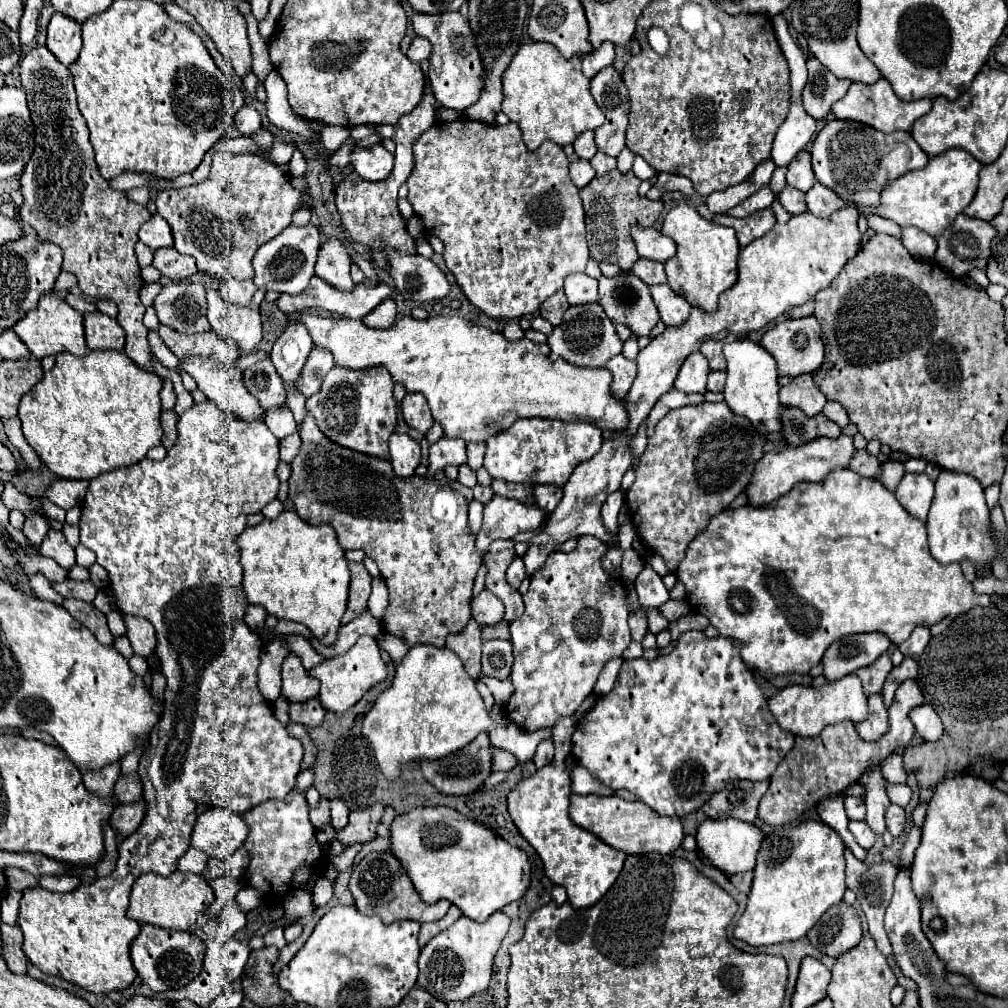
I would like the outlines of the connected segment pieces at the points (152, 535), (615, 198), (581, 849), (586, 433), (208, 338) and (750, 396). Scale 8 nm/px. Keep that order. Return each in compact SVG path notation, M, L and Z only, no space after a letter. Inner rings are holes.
M206 398L204 402L194 404L190 410L186 410L180 416L180 420L178 420L178 442L176 442L176 446L172 446L168 450L168 456L164 460L156 462L156 460L150 460L150 458L142 458L134 466L126 466L126 468L118 468L118 470L100 474L100 476L90 480L88 492L84 496L84 508L82 508L82 516L80 516L80 542L86 548L94 550L96 552L96 562L108 570L110 590L118 598L118 610L124 612L124 614L132 614L132 616L144 616L156 628L156 640L158 640L156 656L160 660L162 674L168 680L166 692L164 692L162 718L160 718L156 730L152 730L152 734L150 734L150 742L148 742L148 746L146 746L146 750L140 758L140 768L138 768L142 788L144 788L146 814L144 814L144 820L138 826L138 830L120 842L118 862L116 862L114 872L94 880L92 884L82 884L76 890L66 892L66 894L50 892L50 890L44 890L40 886L28 888L28 890L24 890L24 896L20 900L18 926L24 932L22 950L28 956L28 960L34 962L34 966L38 966L44 974L60 976L60 978L64 978L64 980L68 980L68 982L72 982L72 984L88 990L88 992L104 994L104 992L112 992L112 990L124 990L126 986L130 986L134 982L136 970L134 970L132 960L130 960L130 942L138 936L140 924L126 916L130 888L132 888L134 880L144 872L156 872L156 874L168 876L176 870L176 858L180 858L180 854L184 854L184 850L190 848L188 838L190 838L192 826L196 822L196 806L198 804L222 806L222 808L232 810L234 814L242 814L242 812L250 810L252 806L258 806L260 802L274 800L274 798L282 800L296 786L296 774L300 772L300 764L302 764L302 756L304 756L302 742L298 738L290 736L288 730L276 720L276 716L272 714L272 706L264 700L262 694L260 694L260 714L256 714L256 686L258 686L256 642L262 642L262 640L244 622L244 610L248 606L248 600L246 600L244 590L242 590L240 550L236 546L236 538L246 528L246 516L260 512L278 494L278 484L280 484L278 476L276 476L278 460L280 460L278 458L278 438L274 438L274 434L268 430L264 420L258 418L256 422L254 420L248 422L244 418L230 416Z
M612 170L604 176L596 176L588 186L580 190L580 198L584 200L584 210L586 210L586 240L590 248L590 256L596 262L606 262L606 264L616 264L622 270L632 270L634 262L638 260L636 246L630 238L630 226L640 224L640 226L652 226L660 212L662 212L662 200L648 200L638 196L638 186L640 178L634 176L634 172L618 172Z
M556 756L548 766L544 766L544 770L538 770L534 776L520 780L508 794L508 812L520 834L540 854L546 876L554 884L566 888L568 902L572 906L588 908L596 904L614 884L624 866L626 854L572 822L568 814L572 780L564 760L566 758Z
M520 418L508 430L486 440L484 468L492 478L512 484L554 484L562 488L574 468L592 458L602 446L602 430L590 422L562 422L544 418Z
M160 324L160 336L178 358L208 356L224 364L234 364L240 358L240 350L236 342L220 338L214 330L206 330L200 334L182 334L178 330Z
M742 336L730 344L724 346L724 356L728 360L728 380L724 388L724 400L728 406L744 414L748 420L758 424L762 434L770 438L780 436L780 402L778 402L778 372L776 372L776 360L758 344L752 342L748 336Z

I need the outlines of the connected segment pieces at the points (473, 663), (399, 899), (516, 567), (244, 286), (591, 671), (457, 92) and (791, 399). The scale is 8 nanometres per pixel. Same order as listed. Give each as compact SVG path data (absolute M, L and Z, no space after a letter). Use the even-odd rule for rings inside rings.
M468 622L460 634L450 634L446 646L454 650L462 662L466 672L476 680L480 674L480 656L482 656L482 640L480 640L480 626L476 622Z
M386 850L386 852L370 852L360 860L360 864L354 868L350 878L350 892L354 896L354 906L366 914L366 916L378 916L384 922L396 922L396 920L418 920L418 922L434 922L440 920L448 908L448 900L438 900L434 904L426 904L420 900L420 894L414 890L414 884L410 882L410 876L404 872L402 862Z
M514 556L514 560L512 560L510 566L508 566L508 572L506 572L508 584L514 586L514 588L518 588L520 582L522 582L526 576L528 576L528 574L526 574L526 566L524 566L522 558L520 558L520 556Z
M220 280L220 294L224 296L224 300L232 302L232 304L248 304L252 294L256 292L256 286L252 284L252 280Z
M582 536L578 548L570 554L550 554L548 560L530 578L530 590L524 594L524 614L510 622L510 642L514 648L510 682L514 684L514 694L506 704L506 718L526 734L554 726L560 718L572 716L580 702L592 694L600 668L608 660L620 658L630 644L624 582L620 578L608 576L600 566L600 556L606 550L608 546L594 536Z
M412 10L410 18L414 32L418 36L424 36L432 42L432 54L430 54L430 84L436 100L454 110L466 110L472 106L480 94L480 56L476 54L476 42L472 38L472 30L466 22L466 18L460 12L448 12L448 14L420 14Z
M802 374L794 378L790 386L780 388L780 402L782 406L790 406L790 404L798 406L804 410L804 414L812 416L812 414L822 412L826 404L826 396L816 388L810 374Z

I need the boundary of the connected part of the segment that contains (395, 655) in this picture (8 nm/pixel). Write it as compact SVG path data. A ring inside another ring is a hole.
M380 632L380 634L376 636L376 640L378 640L378 642L382 644L382 648L390 654L390 658L394 660L394 664L398 664L398 662L406 656L406 652L408 652L408 648L410 648L404 638L392 636L392 634L388 634L388 632Z

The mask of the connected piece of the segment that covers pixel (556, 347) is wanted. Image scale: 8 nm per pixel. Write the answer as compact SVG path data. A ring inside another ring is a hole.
M598 302L570 306L562 318L562 324L554 326L552 334L548 334L548 346L552 358L562 356L570 364L586 368L602 368L612 356L622 352L622 340L618 338L612 320L606 316L604 308Z

